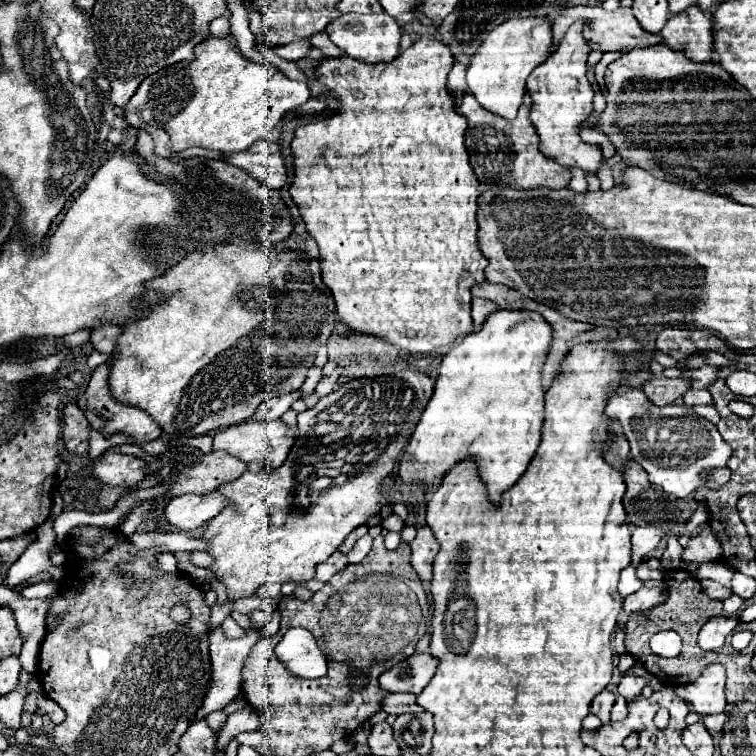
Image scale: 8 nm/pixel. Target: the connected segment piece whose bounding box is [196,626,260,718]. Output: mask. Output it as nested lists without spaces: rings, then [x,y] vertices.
[[[218,626],[218,628],[214,628],[214,630],[210,632],[210,662],[212,662],[212,682],[210,682],[210,684],[212,684],[212,686],[210,686],[208,696],[204,698],[204,704],[202,704],[202,708],[200,708],[200,714],[196,714],[196,718],[206,716],[208,712],[214,712],[214,710],[224,708],[228,702],[232,702],[232,700],[242,692],[242,690],[240,690],[240,686],[242,686],[242,666],[244,666],[244,660],[246,660],[248,654],[250,654],[252,646],[254,646],[258,640],[260,640],[260,630],[254,632],[254,634],[248,636],[248,638],[238,638],[238,640],[228,638],[228,636],[224,634],[222,626]]]

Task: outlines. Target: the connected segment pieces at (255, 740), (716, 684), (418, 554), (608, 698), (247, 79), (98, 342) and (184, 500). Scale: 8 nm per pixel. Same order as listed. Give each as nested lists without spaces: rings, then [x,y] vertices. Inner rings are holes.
[[[254,730],[254,732],[242,732],[242,734],[238,734],[236,740],[240,744],[248,744],[248,746],[262,746],[264,736],[260,736],[260,730]]]
[[[710,664],[696,682],[682,684],[674,690],[700,716],[720,714],[726,708],[724,698],[724,666]]]
[[[428,526],[418,528],[418,534],[410,542],[410,548],[412,548],[412,560],[410,560],[410,564],[416,570],[416,574],[420,576],[420,580],[424,584],[428,584],[432,580],[434,558],[440,552],[440,544],[438,544],[434,532]]]
[[[602,690],[596,698],[594,698],[594,702],[592,702],[592,714],[596,714],[604,724],[606,722],[610,722],[610,708],[612,708],[612,704],[614,704],[614,694],[610,692],[610,690]]]
[[[208,36],[204,42],[196,46],[196,58],[192,62],[172,64],[152,76],[148,76],[130,98],[128,108],[138,112],[148,124],[162,126],[170,134],[170,150],[182,152],[190,146],[212,148],[218,152],[240,152],[248,150],[256,140],[260,140],[266,132],[276,128],[282,118],[302,106],[310,98],[310,90],[306,82],[292,82],[288,76],[276,68],[266,64],[254,64],[236,50],[236,44],[230,36],[216,38]]]
[[[116,326],[98,328],[96,332],[90,334],[90,342],[92,342],[94,350],[100,352],[100,354],[114,354],[116,340],[118,340],[120,332],[122,332],[122,328],[116,328]]]
[[[218,492],[206,494],[204,498],[196,494],[184,494],[178,498],[172,498],[166,504],[166,518],[178,530],[190,532],[206,524],[210,518],[214,518],[224,504],[226,500]]]

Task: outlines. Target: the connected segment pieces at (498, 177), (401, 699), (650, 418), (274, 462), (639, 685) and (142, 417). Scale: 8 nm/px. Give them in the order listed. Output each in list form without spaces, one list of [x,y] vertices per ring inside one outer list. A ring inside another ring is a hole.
[[[470,92],[460,96],[460,104],[456,110],[468,118],[466,150],[470,154],[470,164],[480,182],[514,186],[514,188],[524,188],[524,190],[538,188],[538,186],[546,186],[546,188],[568,186],[570,170],[556,164],[552,158],[544,156],[538,150],[540,140],[538,140],[534,124],[530,122],[530,108],[532,108],[532,98],[526,92],[516,120],[504,120],[502,116],[492,114],[486,108],[482,108]]]
[[[396,692],[396,694],[388,694],[384,698],[384,712],[388,714],[408,714],[408,712],[422,712],[424,708],[418,706],[416,696],[408,694],[408,692]]]
[[[630,390],[612,396],[606,414],[620,422],[630,444],[630,456],[648,472],[648,480],[662,486],[670,496],[694,496],[698,488],[708,484],[710,474],[706,472],[712,468],[724,468],[732,456],[732,446],[720,436],[716,426],[712,424],[710,430],[710,422],[700,418],[686,404],[656,406],[642,390]]]
[[[274,420],[274,422],[242,422],[242,424],[228,426],[224,430],[218,430],[218,434],[214,436],[212,448],[214,450],[226,450],[228,454],[232,454],[244,462],[262,462],[270,468],[278,468],[286,460],[296,436],[298,436],[298,432],[284,428],[284,424],[280,420]]]
[[[626,674],[626,676],[620,680],[620,684],[618,684],[618,692],[620,692],[620,696],[624,696],[626,700],[632,700],[632,698],[640,696],[640,692],[642,692],[644,686],[650,686],[652,690],[660,690],[660,688],[662,688],[662,684],[660,684],[656,678],[636,678],[636,676]]]
[[[108,360],[92,372],[92,378],[86,386],[88,408],[96,412],[98,416],[102,416],[106,434],[122,432],[122,434],[128,434],[136,442],[148,442],[148,440],[158,438],[162,430],[152,420],[152,416],[148,416],[148,412],[130,404],[122,404],[112,396],[110,384],[108,384],[110,366],[112,362]]]

